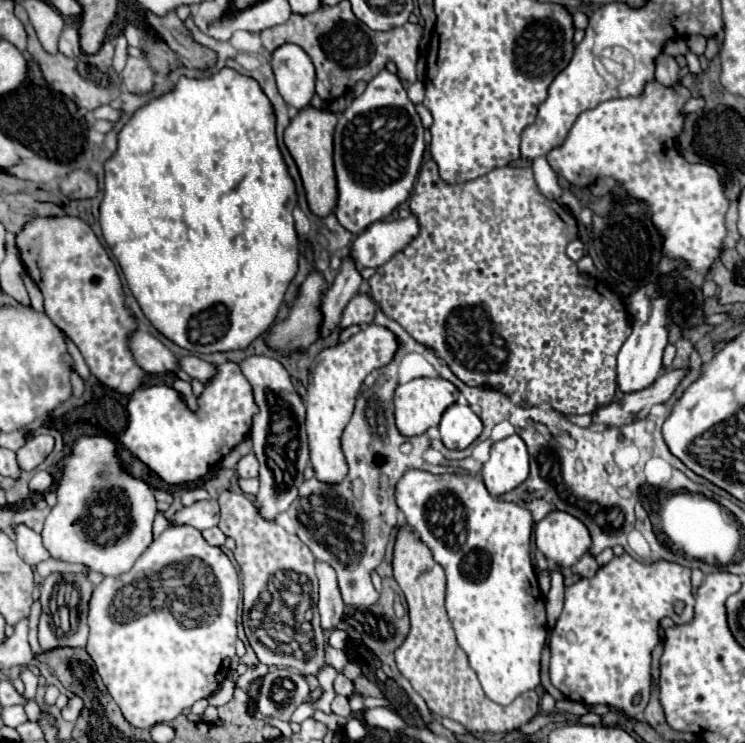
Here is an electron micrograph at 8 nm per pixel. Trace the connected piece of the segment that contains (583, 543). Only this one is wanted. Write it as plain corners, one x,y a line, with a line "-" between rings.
550,512
534,526
536,548
558,566
572,566
588,552
592,538
582,520
568,512

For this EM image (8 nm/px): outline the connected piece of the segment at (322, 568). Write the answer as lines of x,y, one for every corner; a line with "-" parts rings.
316,562
316,576
320,580
318,610
322,618
322,630
334,630
344,616
344,602
338,590
336,574
324,562

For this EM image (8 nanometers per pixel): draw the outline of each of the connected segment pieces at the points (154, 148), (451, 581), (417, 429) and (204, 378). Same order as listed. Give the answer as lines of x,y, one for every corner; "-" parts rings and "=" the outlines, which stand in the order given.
230,68
220,70
218,74
206,80
180,78
174,92
158,100
152,100
130,118
130,122
118,134
118,152
104,164
106,180
104,180
104,200
100,204
100,226
104,240
108,242
114,258
118,260
122,274
128,282
128,288
136,298
136,302
140,304
144,316
150,320
150,324
162,336
166,336
180,348
188,350
190,354
200,356
200,354
248,348
276,320
278,310
284,302
284,294
298,272
300,250
292,218
292,210
298,202
298,196
276,144
274,122
276,120
272,116
272,104
268,104
268,98
252,78
240,76
=
410,470
398,480
398,484
396,484
396,504
402,510
402,514
406,516
406,522
412,528
416,528
416,532
420,532
420,538
432,550
434,560
446,572
446,578
448,578
446,610
448,610
448,616
450,616
452,626
456,630
458,644
468,654
470,666
478,674
486,696
490,700
494,700
496,704
508,706
522,692
536,690
540,686
540,654
542,654
542,648
546,644
546,612
544,612
544,598
542,598
542,592
538,590
538,578
536,578
536,572
534,572
534,566
532,566
532,558
530,558
530,536
532,536
532,524
534,524
530,510
518,506
516,502
496,500
494,496
490,496
490,492
486,490
486,486
484,486
484,482
480,478
470,478
470,476
462,476
462,474
432,474
432,472
426,472
426,470
=
414,378
406,384
400,384
394,394
394,414
396,426
404,436
418,436
424,434
430,426
438,426
442,412
456,402
458,388
444,378
=
184,356
184,358
180,360
180,368
182,368
190,378
202,382
204,386
210,384
210,382
216,378
216,374
218,374
218,366
216,366
216,364
206,362
206,360
200,360
200,358
196,358
196,356

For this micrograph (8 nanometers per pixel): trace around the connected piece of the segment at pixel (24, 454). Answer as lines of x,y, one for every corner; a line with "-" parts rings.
48,434
42,436
32,436
28,438
28,442
24,444
24,448
20,448
16,452
18,456
18,464
22,470
34,470
36,466
40,466
46,456
54,450
54,438

